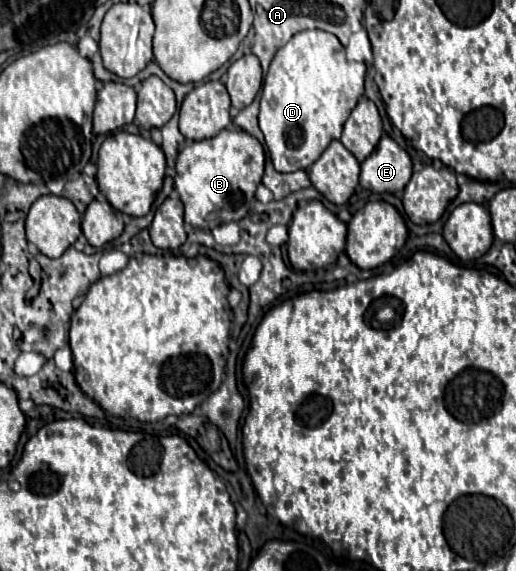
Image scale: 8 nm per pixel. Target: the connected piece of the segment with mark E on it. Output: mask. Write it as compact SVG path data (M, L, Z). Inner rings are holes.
M388 135L380 139L374 153L360 165L360 185L380 195L404 191L410 177L410 155Z

